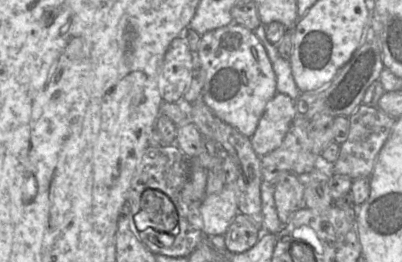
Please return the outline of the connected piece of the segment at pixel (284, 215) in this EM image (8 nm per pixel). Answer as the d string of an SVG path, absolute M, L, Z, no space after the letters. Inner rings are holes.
M289 173L274 185L274 200L278 218L286 224L292 215L305 207L304 183L293 173Z

